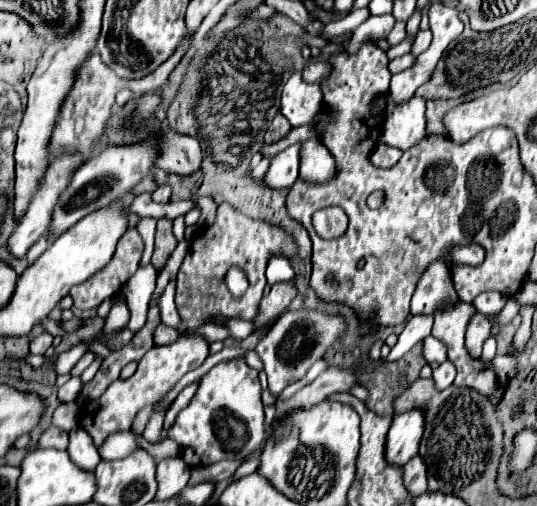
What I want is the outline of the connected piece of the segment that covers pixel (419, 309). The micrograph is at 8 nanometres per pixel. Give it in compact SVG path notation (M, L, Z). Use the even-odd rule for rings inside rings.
M441 261L431 265L415 289L411 302L411 315L435 315L435 311L447 303L457 303L459 298L451 285L451 275Z

